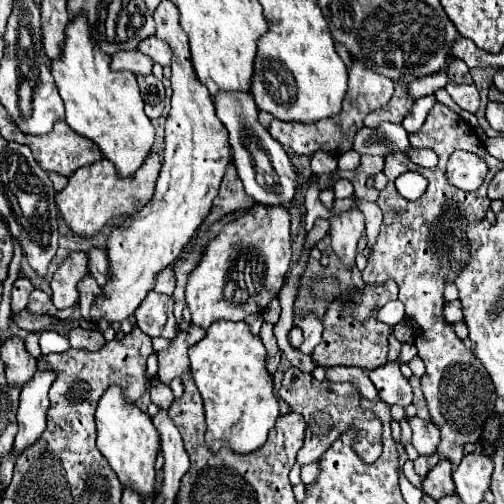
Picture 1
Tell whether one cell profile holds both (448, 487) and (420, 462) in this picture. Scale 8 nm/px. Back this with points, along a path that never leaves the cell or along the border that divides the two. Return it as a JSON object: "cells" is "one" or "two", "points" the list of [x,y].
{"cells":"two","points":[[423,479],[425,479],[427,473],[429,473],[429,471],[433,467],[435,467],[435,465],[437,465],[440,458]]}

